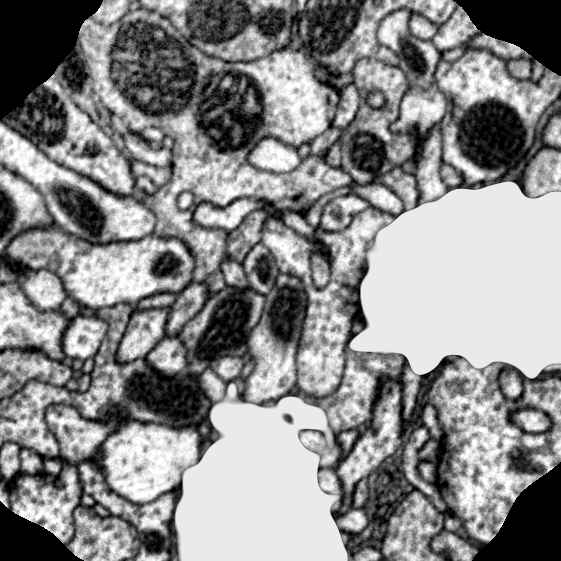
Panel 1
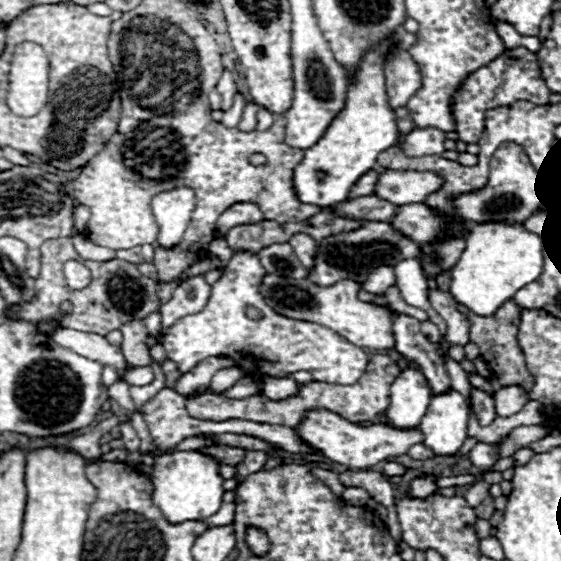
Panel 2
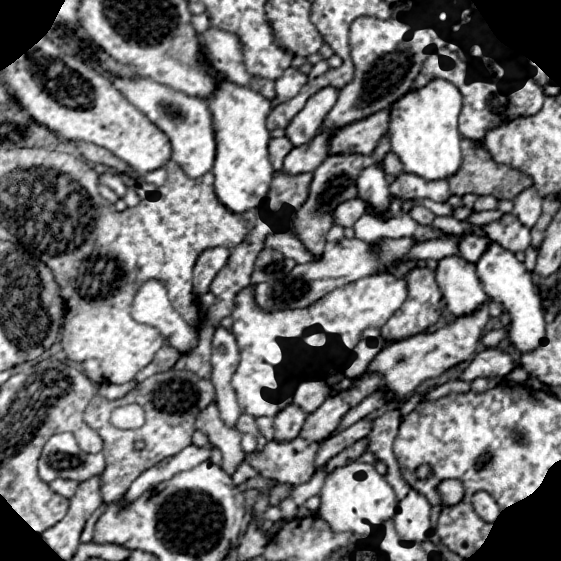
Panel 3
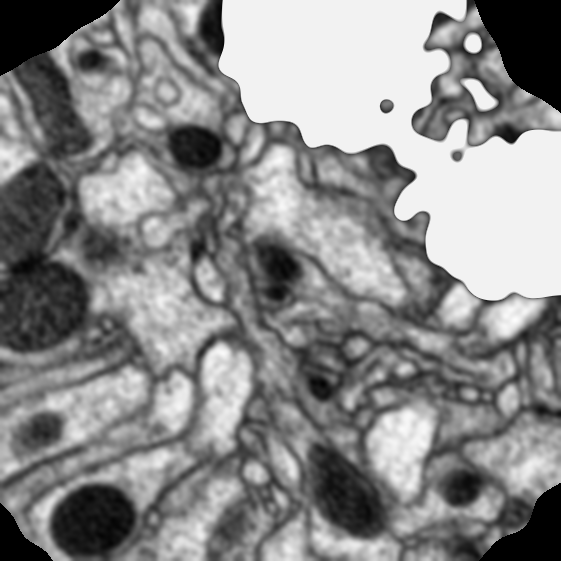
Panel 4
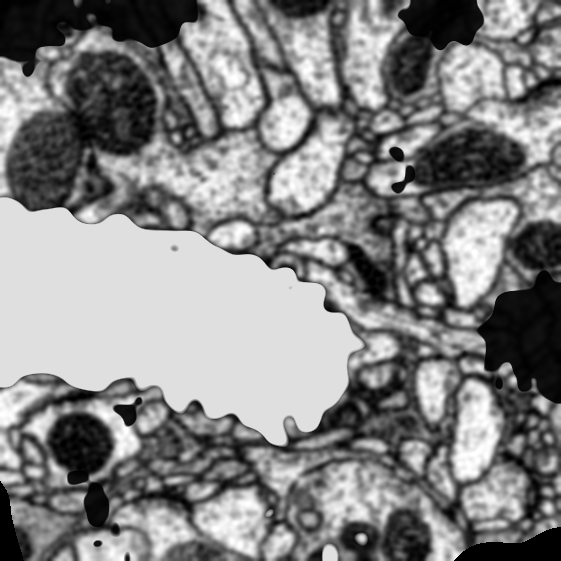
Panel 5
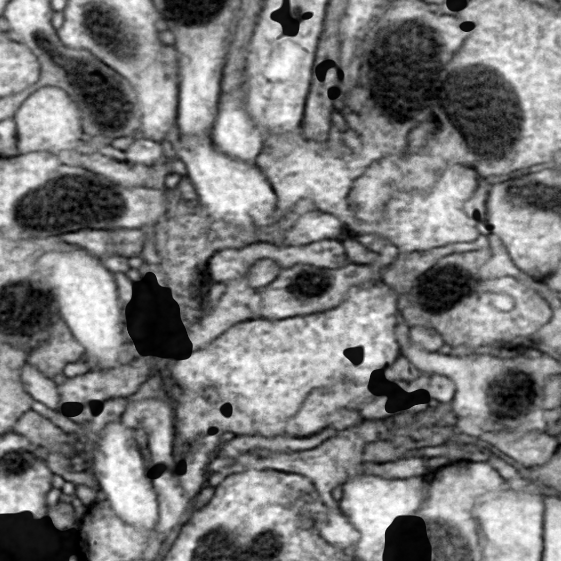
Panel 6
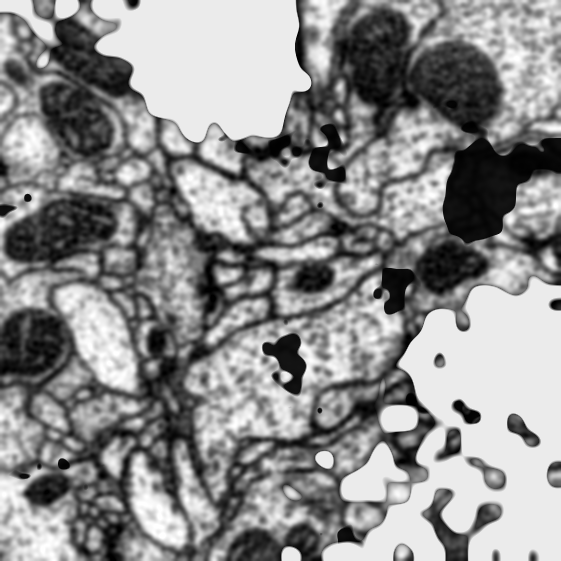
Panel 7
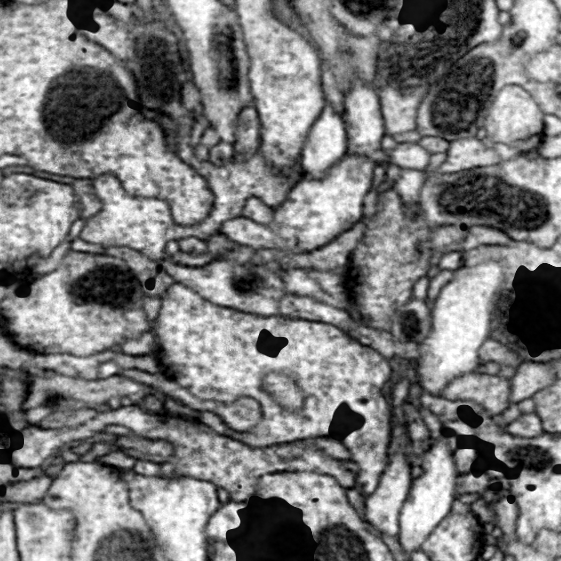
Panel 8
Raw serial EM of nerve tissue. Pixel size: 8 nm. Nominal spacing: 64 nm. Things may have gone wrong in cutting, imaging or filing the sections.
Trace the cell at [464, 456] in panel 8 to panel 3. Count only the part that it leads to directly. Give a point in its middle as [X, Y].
[473, 249]

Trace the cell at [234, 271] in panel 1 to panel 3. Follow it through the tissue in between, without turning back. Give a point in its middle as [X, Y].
[291, 246]

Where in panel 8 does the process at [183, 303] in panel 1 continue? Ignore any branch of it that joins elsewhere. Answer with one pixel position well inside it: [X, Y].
[537, 201]

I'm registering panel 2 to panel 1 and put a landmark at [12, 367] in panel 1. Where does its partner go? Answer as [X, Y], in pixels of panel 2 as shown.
[488, 91]

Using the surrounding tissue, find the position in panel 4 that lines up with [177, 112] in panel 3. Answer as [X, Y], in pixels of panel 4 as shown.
[147, 427]

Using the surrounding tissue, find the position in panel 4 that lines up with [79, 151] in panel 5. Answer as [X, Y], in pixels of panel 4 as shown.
[42, 246]

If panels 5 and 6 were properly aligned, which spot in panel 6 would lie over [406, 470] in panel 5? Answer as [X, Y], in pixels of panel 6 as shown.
[200, 493]

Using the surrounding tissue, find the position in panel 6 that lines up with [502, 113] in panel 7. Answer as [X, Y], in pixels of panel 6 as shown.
[521, 141]

